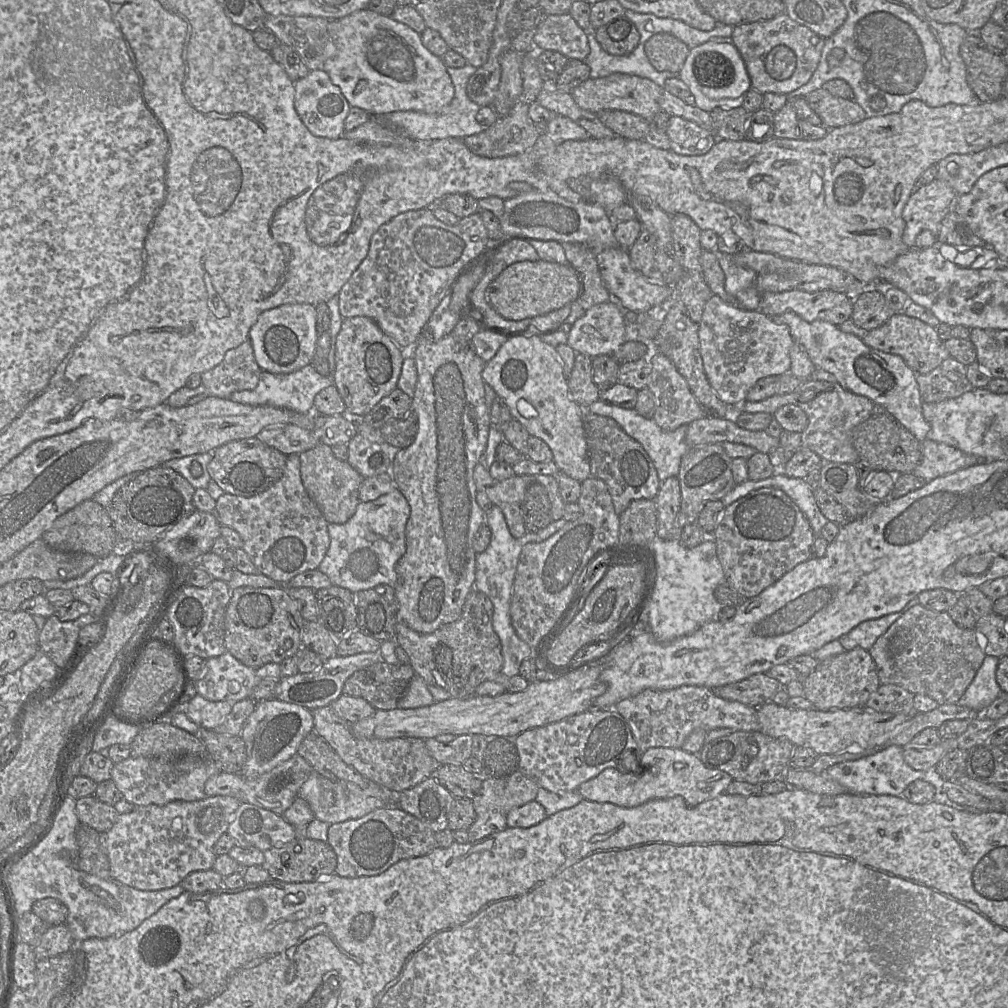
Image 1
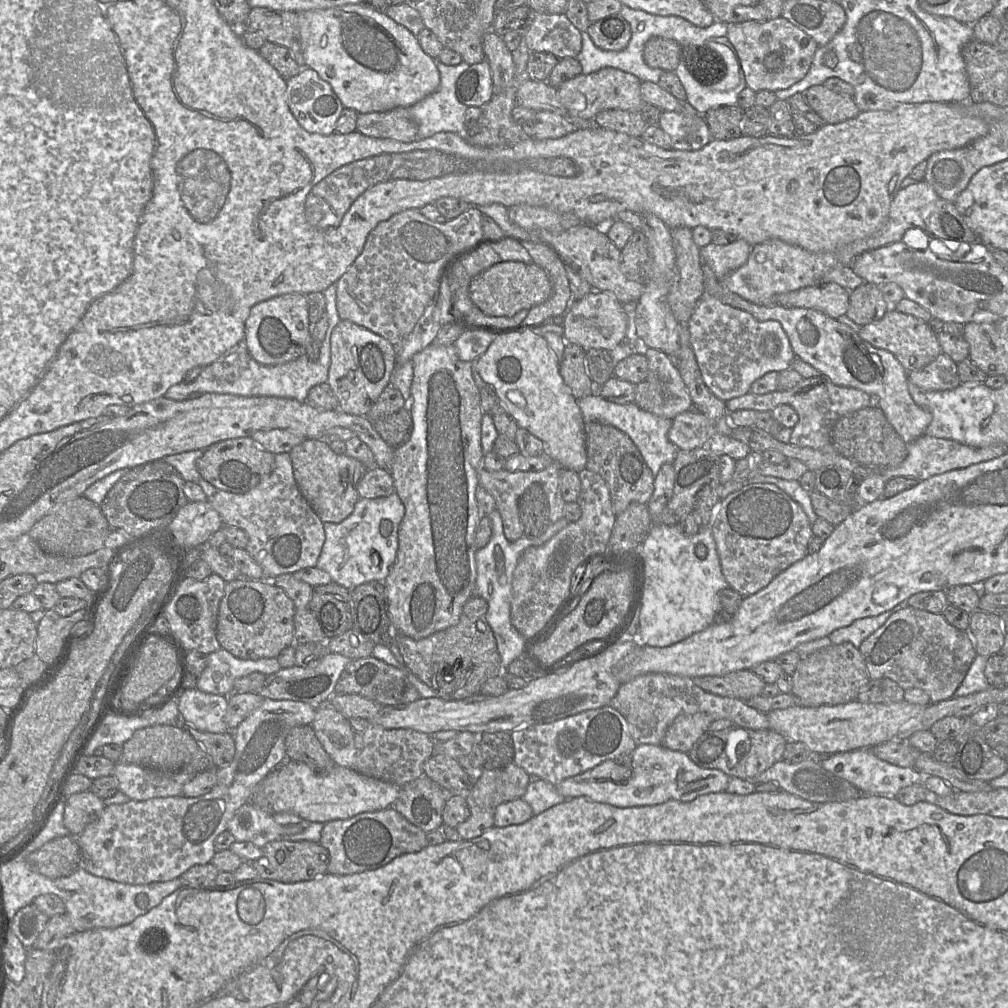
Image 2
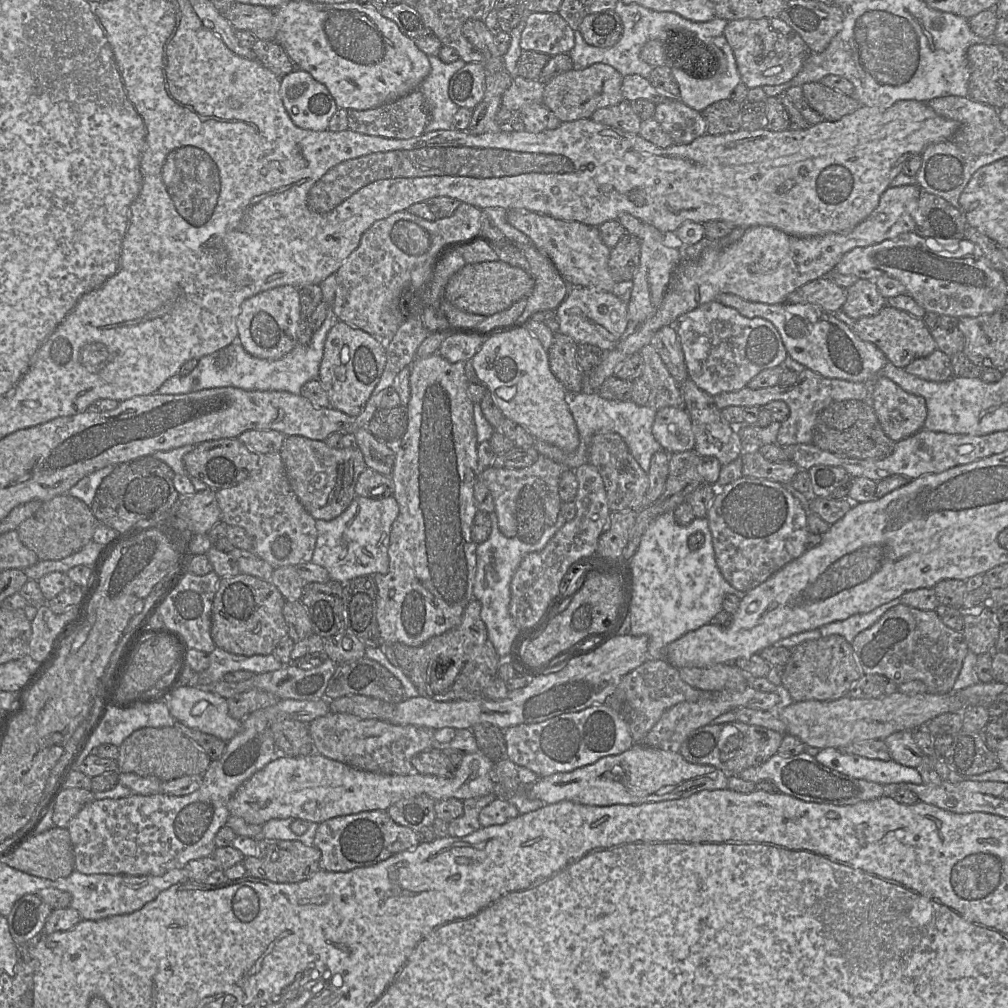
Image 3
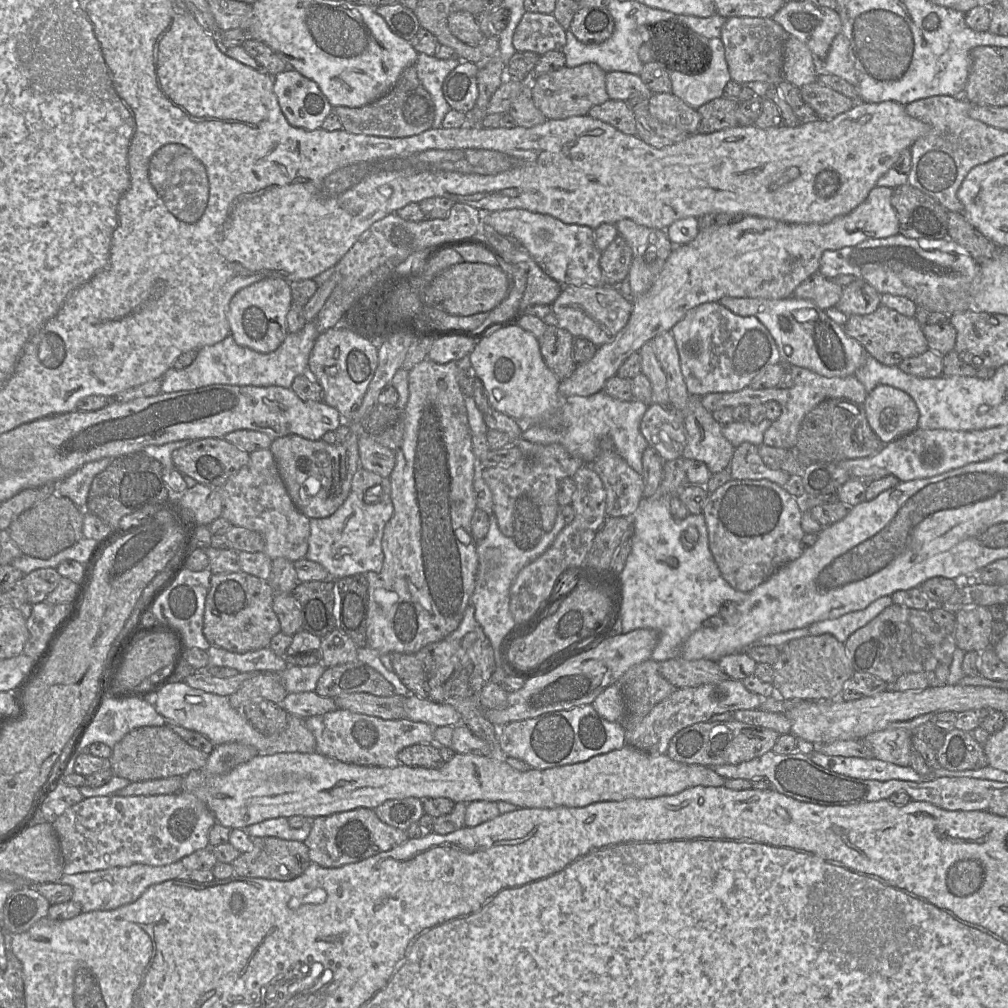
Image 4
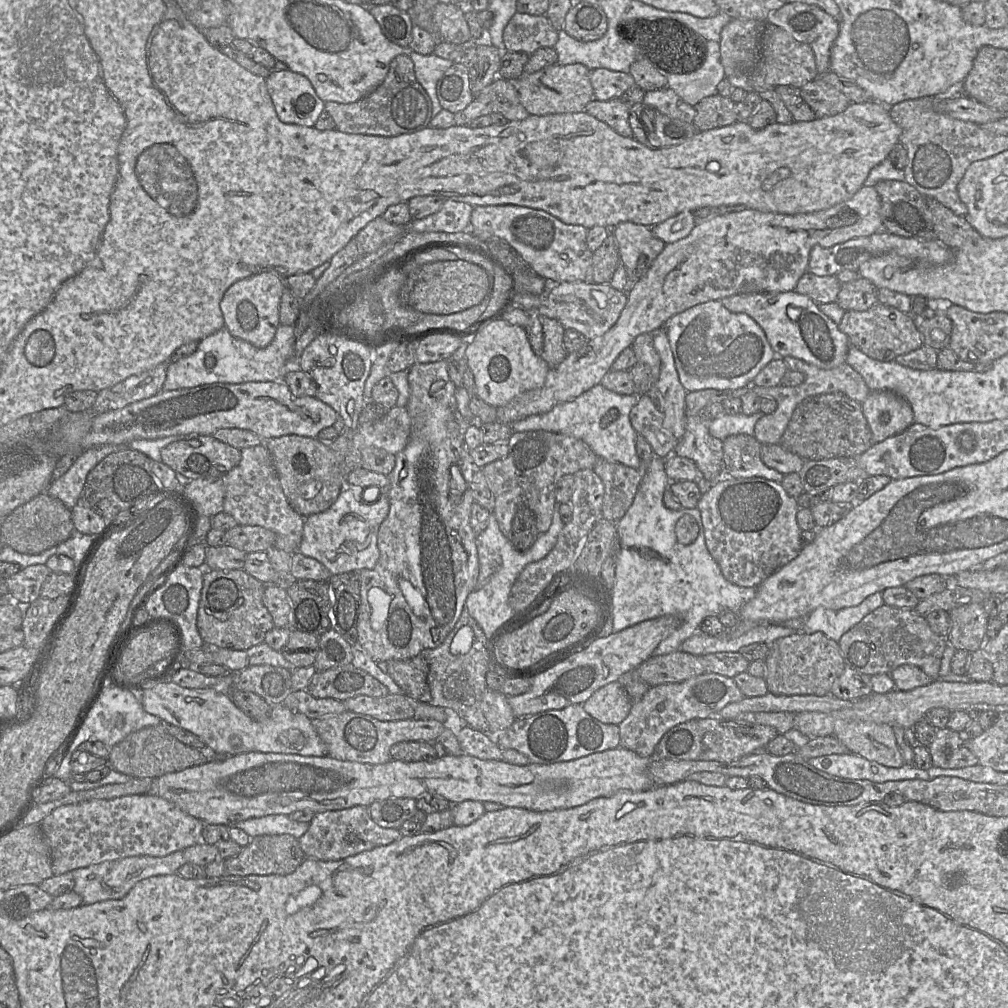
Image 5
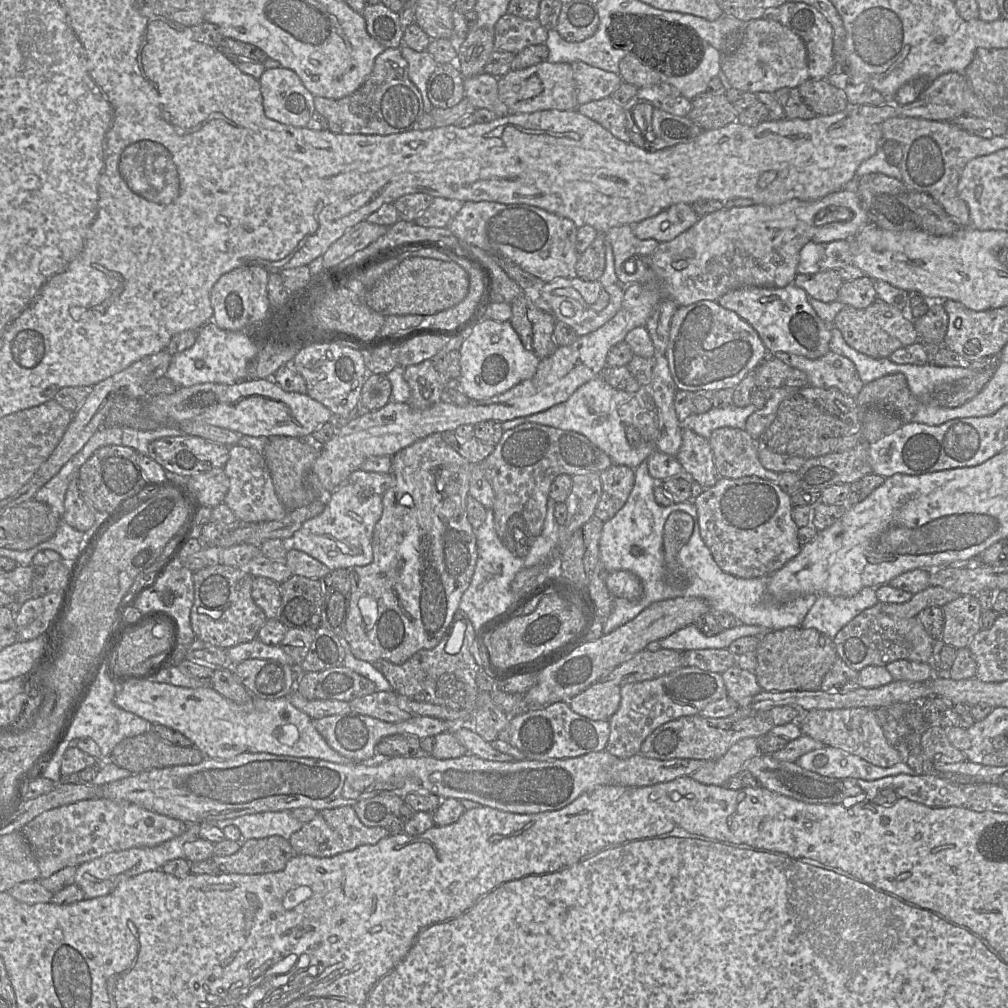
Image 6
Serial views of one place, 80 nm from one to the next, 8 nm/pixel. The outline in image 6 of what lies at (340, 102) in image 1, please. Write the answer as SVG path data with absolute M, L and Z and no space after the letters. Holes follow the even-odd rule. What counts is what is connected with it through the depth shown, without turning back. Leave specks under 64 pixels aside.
M284 67L266 69L259 79L265 115L276 122L294 127L306 127L315 112L314 95L303 85L299 76Z

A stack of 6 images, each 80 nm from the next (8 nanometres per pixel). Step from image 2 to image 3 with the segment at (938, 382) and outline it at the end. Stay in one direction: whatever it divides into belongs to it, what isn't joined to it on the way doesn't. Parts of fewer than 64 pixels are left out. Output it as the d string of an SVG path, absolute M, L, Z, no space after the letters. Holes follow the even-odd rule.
M939 349L926 357L913 360L904 370L919 378L935 382L943 382L953 378L951 357Z

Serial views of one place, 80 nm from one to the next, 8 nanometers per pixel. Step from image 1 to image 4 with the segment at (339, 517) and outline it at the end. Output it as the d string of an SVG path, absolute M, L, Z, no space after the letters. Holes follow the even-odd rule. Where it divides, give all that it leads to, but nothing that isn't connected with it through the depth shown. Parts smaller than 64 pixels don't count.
M361 424L358 430L350 429L350 433L342 443L329 444L320 440L308 440L298 435L287 435L273 440L269 450L271 451L279 475L285 485L287 493L297 509L309 519L325 518L332 515L346 500L351 491L351 481L360 468L358 451L358 436L361 433Z

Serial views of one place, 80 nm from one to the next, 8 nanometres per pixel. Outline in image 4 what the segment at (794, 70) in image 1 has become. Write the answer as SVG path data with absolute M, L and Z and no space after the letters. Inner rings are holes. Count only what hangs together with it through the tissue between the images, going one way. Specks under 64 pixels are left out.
M727 18L720 39L731 79L741 85L753 81L778 85L783 81L784 44L788 37L789 34L772 18Z

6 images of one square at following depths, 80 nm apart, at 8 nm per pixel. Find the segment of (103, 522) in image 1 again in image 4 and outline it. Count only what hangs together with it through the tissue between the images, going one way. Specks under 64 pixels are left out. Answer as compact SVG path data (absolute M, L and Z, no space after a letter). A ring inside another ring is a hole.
M53 493L18 516L7 531L23 555L49 559L84 537L84 512L83 508L76 506L70 499Z

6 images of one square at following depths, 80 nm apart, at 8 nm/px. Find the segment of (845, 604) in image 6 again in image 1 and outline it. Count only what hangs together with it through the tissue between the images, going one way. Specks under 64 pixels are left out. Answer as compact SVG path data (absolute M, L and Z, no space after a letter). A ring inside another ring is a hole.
M901 609L880 618L863 621L838 640L847 651L856 647L869 650L904 612L906 610Z

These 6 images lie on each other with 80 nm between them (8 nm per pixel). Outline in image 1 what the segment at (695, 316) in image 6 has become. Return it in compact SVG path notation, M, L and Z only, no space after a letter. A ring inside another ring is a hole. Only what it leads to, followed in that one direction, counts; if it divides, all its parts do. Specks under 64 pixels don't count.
M713 294L705 303L698 335L706 377L718 398L730 409L746 401L748 391L758 380L767 376L781 376L790 371L790 349L794 339L789 327L783 323L776 323L771 316L759 310L733 306Z

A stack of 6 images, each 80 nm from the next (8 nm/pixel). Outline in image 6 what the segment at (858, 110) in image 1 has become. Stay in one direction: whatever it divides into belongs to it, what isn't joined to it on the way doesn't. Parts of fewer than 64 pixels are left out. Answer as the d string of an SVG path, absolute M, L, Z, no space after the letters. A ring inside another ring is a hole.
M811 79L798 87L801 99L817 115L832 115L846 109L849 102L845 93L827 79Z

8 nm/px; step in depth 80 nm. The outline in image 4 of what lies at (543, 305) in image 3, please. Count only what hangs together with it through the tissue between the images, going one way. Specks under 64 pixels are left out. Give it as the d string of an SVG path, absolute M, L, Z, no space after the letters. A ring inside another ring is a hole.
M532 258L517 265L523 267L527 276L519 313L524 313L524 310L532 305L552 305L563 286L547 275Z

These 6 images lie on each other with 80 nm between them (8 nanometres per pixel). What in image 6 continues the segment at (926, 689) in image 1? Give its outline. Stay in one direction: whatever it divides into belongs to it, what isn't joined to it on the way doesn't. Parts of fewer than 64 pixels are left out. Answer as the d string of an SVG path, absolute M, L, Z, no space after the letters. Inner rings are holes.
M883 603L865 609L835 636L833 643L838 657L855 671L867 666L886 666L896 660L912 660L929 663L935 639L925 630L917 617L898 618L882 611Z

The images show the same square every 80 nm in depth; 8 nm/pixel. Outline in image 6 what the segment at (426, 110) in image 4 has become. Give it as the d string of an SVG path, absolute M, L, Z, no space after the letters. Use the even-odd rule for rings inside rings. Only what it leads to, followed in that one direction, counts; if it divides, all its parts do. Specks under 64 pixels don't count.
M386 48L375 59L374 67L362 84L351 95L341 99L314 97L315 112L324 116L328 121L328 130L338 134L390 135L412 131L426 113L422 95L418 88L411 83L408 76L408 62L399 48Z

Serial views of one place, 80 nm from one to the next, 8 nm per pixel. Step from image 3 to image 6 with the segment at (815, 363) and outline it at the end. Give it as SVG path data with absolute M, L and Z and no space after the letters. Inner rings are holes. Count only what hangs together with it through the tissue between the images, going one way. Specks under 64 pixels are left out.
M794 283L785 287L748 286L733 289L718 300L718 304L738 314L759 334L768 353L788 352L809 359L817 359L830 351L832 337L829 324L815 312L809 295Z

